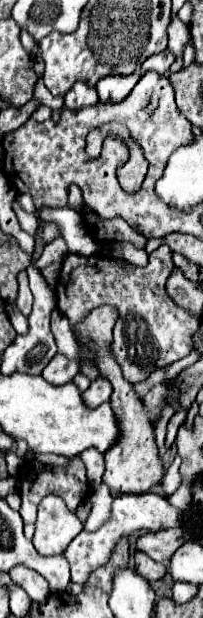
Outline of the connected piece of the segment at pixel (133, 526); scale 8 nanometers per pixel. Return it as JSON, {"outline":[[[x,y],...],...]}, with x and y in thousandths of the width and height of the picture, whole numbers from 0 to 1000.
{"outline":[[[571,799],[562,803],[562,819],[552,819],[552,832],[542,841],[522,841],[473,861],[394,861],[345,883],[325,887],[315,900],[345,909],[345,922],[355,922],[355,942],[424,942],[443,926],[493,919],[502,913],[532,909],[562,880],[601,871],[631,867],[660,858],[700,858],[700,854],[759,854],[759,858],[798,858],[798,854],[877,854],[897,845],[897,828],[877,822],[857,822],[818,806],[778,803],[778,799]]]}

